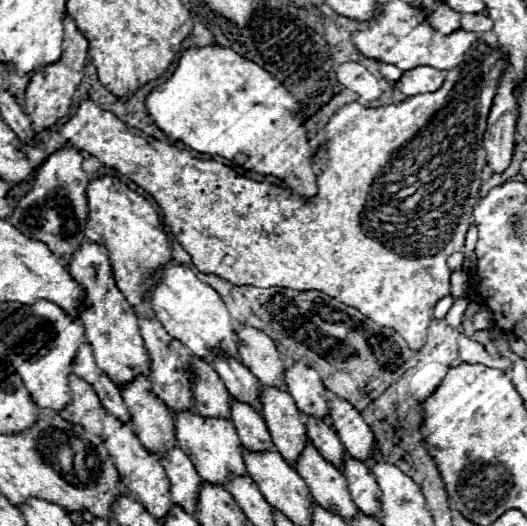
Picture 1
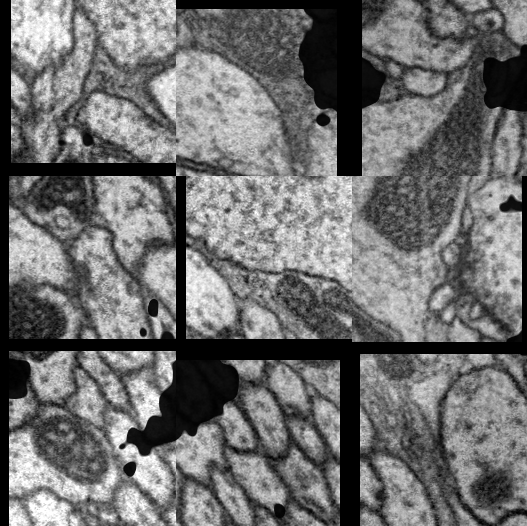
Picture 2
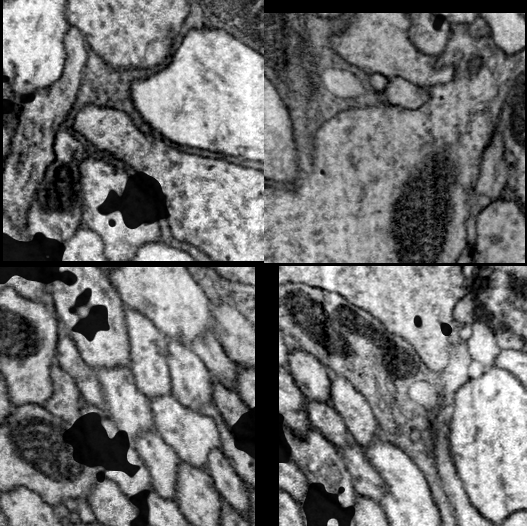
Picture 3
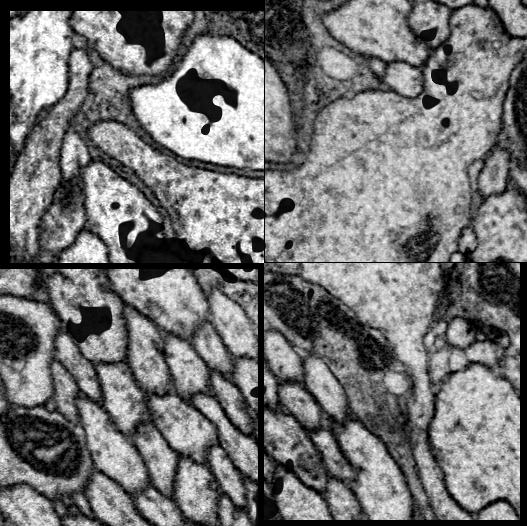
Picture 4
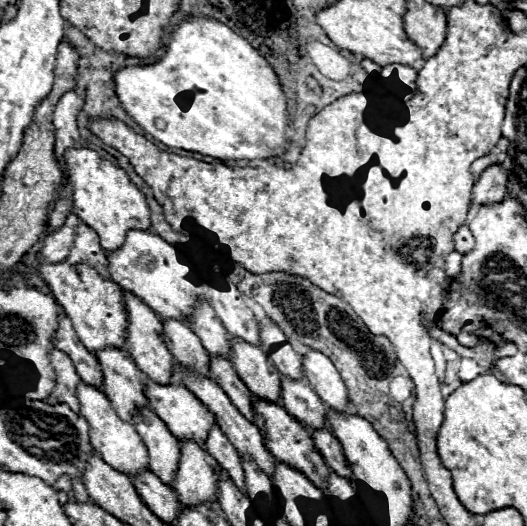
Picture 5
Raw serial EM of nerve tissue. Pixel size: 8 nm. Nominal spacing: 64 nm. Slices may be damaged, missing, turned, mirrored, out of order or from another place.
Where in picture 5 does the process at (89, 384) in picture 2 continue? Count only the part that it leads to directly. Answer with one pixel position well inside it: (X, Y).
(67, 380)

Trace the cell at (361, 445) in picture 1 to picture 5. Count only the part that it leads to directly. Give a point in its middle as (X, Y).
(324, 379)

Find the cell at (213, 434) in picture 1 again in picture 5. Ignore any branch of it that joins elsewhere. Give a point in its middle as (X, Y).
(184, 414)

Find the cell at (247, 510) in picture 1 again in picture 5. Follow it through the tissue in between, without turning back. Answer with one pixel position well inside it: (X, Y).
(219, 446)

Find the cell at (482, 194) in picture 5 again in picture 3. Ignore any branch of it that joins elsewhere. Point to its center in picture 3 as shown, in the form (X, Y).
(495, 169)

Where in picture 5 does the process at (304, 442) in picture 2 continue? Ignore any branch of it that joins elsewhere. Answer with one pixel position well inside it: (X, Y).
(298, 399)

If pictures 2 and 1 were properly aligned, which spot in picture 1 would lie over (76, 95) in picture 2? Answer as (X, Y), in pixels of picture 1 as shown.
(66, 108)

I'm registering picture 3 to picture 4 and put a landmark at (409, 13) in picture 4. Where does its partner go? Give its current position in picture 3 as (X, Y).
(406, 27)

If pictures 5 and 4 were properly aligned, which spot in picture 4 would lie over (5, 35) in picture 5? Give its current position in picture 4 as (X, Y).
(14, 45)

